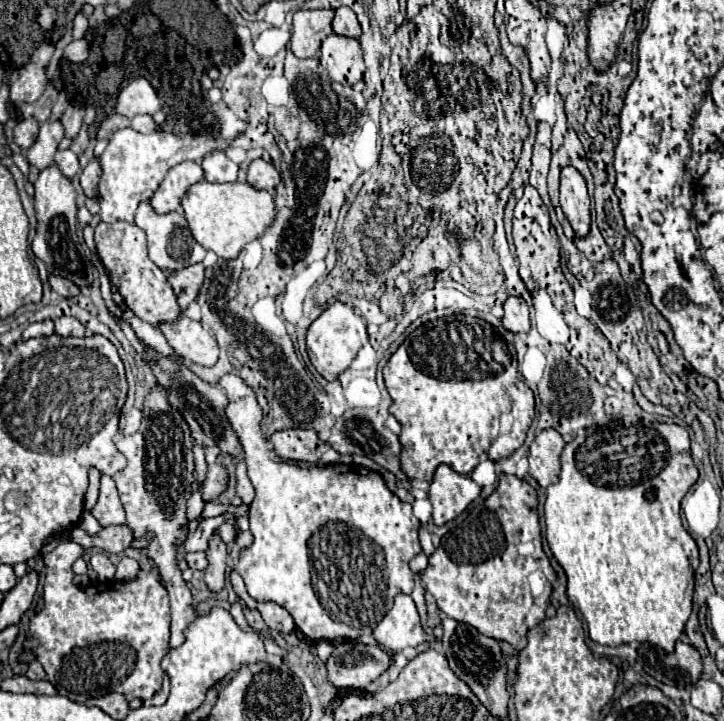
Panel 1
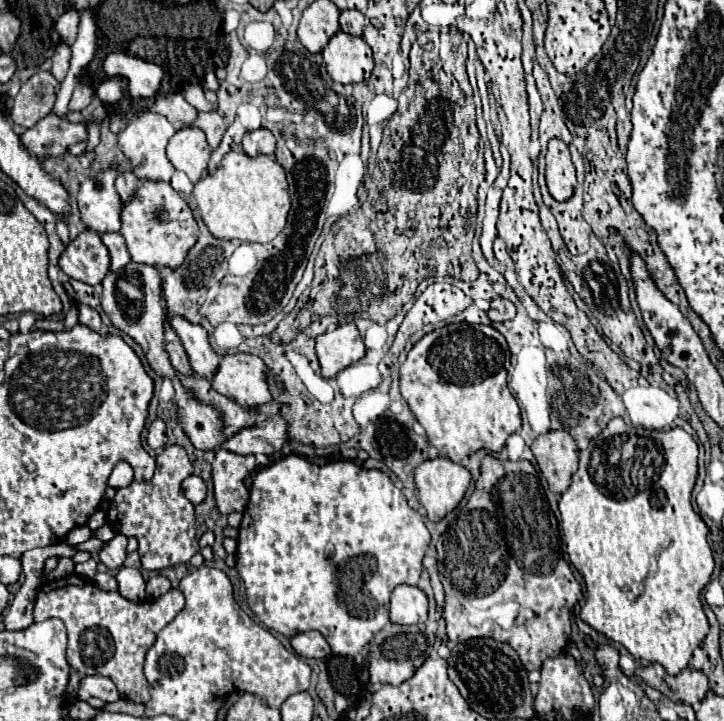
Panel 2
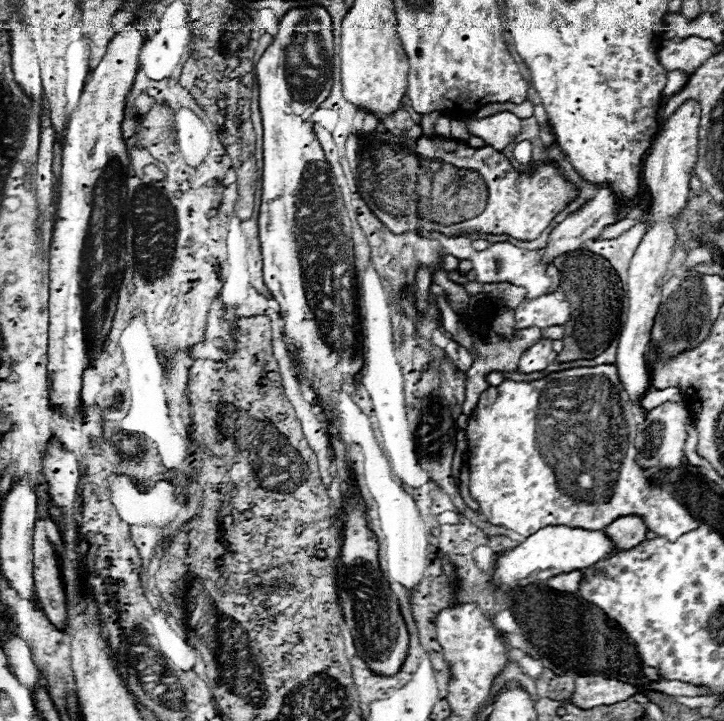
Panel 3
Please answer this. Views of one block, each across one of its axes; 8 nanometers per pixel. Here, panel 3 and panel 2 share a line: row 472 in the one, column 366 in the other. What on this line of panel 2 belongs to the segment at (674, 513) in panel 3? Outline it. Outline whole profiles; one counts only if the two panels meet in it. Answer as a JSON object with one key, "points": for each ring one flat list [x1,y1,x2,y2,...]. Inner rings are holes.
{"points":[[296,454,284,456,282,460,258,470,258,474,254,476,254,482,252,482,250,502,244,510,244,516,242,516,242,522,238,528,238,538,240,538,240,552,236,550,236,570,238,570,240,578,244,580,248,606,258,616,258,620,264,622,270,630,284,634,288,638,292,638,300,632,318,630,328,640,328,644,332,646,332,652,338,656,360,654,360,650,372,640,372,636,388,622,390,592,398,584,416,584,418,582,418,578,422,574,422,558,424,558,428,544,430,544,430,532,424,526,422,516,408,506,404,494,392,484,392,480,384,472,360,468,352,460,338,460,338,462,330,462,326,466,316,466,316,464,304,460,302,456,296,456],[372,572,376,572,376,578,382,578,380,592,376,592,376,588,366,586,368,580,372,580,372,576,374,576]]}

